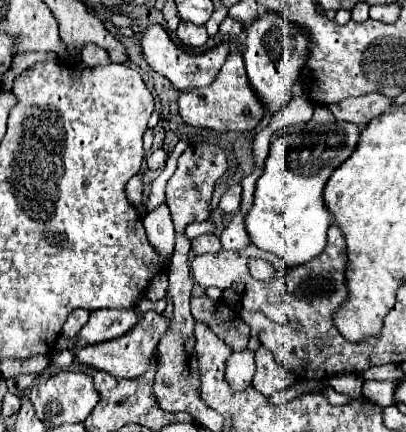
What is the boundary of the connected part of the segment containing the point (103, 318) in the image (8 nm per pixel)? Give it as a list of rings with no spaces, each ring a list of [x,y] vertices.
[[[98,310],[90,312],[88,322],[78,332],[76,340],[86,344],[98,344],[126,334],[138,322],[136,312],[130,310]]]

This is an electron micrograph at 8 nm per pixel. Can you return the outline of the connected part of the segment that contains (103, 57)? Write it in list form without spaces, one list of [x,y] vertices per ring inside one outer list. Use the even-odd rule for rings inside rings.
[[[86,44],[86,46],[82,48],[80,56],[82,56],[82,60],[84,60],[88,66],[104,66],[104,64],[110,64],[108,54],[106,54],[102,48],[94,46],[94,44]]]

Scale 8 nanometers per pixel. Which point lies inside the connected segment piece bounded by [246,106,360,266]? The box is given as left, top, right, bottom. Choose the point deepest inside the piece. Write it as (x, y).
(288, 218)

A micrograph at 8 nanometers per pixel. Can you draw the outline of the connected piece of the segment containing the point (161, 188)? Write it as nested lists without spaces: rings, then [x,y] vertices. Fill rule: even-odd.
[[[180,140],[170,154],[163,172],[154,180],[151,188],[151,194],[149,195],[148,201],[145,203],[145,207],[148,212],[154,210],[160,204],[165,202],[165,188],[167,182],[176,170],[179,156],[188,146],[188,142]]]

